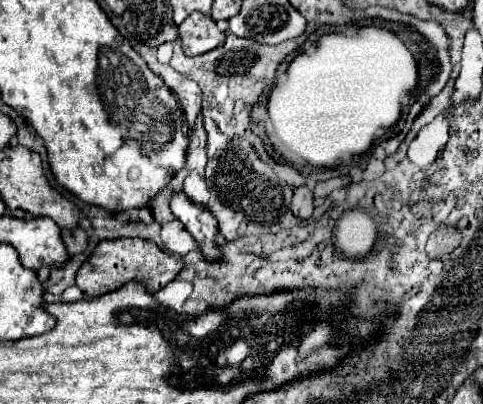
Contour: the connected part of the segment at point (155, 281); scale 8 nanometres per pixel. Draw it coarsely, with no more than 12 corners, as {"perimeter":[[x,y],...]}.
{"perimeter":[[101,241],[75,279],[87,297],[129,281],[157,293],[181,259],[153,241]]}

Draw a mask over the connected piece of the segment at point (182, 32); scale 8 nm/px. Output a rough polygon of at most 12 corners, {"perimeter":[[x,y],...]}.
{"perimeter":[[193,13],[179,25],[185,55],[225,43],[215,21]]}

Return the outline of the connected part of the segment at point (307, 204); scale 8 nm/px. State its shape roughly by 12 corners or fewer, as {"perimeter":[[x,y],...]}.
{"perimeter":[[297,187],[291,201],[295,217],[307,221],[313,213],[313,193]]}

